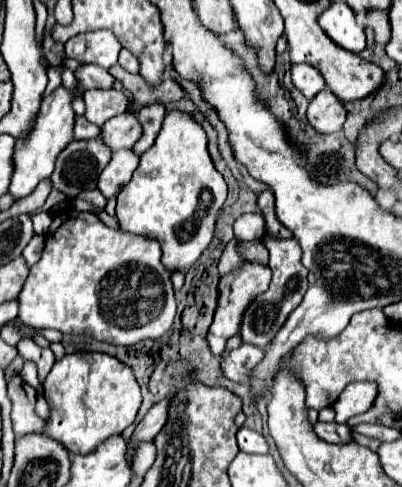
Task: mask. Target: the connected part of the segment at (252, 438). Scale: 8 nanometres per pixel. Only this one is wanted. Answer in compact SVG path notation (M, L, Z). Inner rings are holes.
M242 426L236 432L236 438L238 438L238 448L242 452L248 452L248 454L268 454L268 444L266 444L262 434Z

